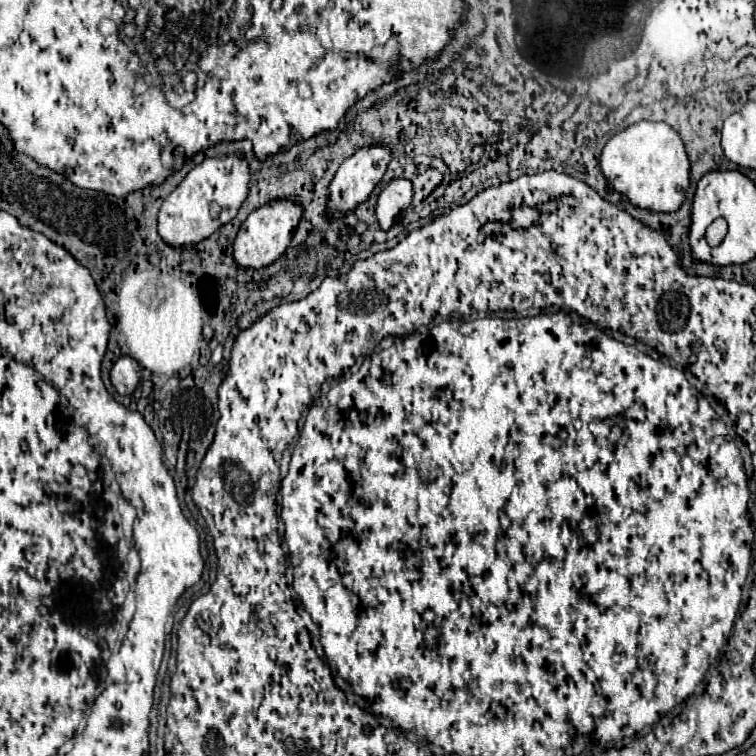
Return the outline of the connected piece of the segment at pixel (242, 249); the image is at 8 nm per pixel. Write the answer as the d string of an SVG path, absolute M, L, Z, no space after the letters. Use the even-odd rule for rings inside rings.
M277 198L253 210L247 216L247 220L241 224L235 246L233 246L233 256L237 264L243 268L249 268L249 266L263 268L275 262L287 250L299 222L301 222L301 204L291 198Z

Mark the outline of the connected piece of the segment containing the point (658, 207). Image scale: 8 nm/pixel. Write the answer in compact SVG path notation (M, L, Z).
M637 122L615 134L603 148L601 170L609 184L629 196L633 204L653 212L675 212L685 200L691 164L677 130L665 122Z

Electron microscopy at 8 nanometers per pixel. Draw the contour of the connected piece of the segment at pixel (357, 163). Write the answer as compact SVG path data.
M385 144L359 148L341 164L335 174L329 186L329 208L337 208L337 212L349 212L353 204L367 200L373 188L381 182L389 160L391 148Z

